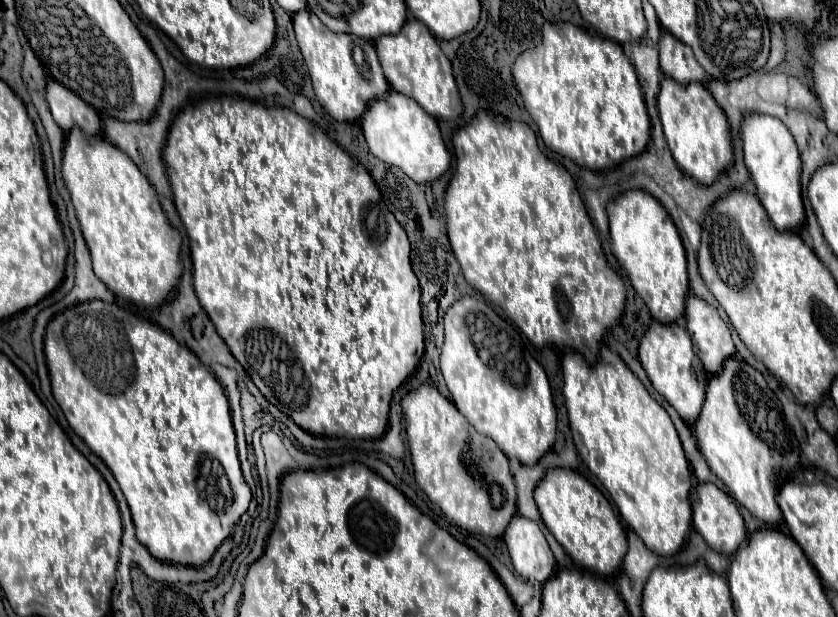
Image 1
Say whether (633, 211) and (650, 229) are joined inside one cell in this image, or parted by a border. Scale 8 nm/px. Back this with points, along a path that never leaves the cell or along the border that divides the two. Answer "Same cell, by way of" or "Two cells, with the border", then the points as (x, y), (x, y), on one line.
Same cell, by way of (633, 223)

